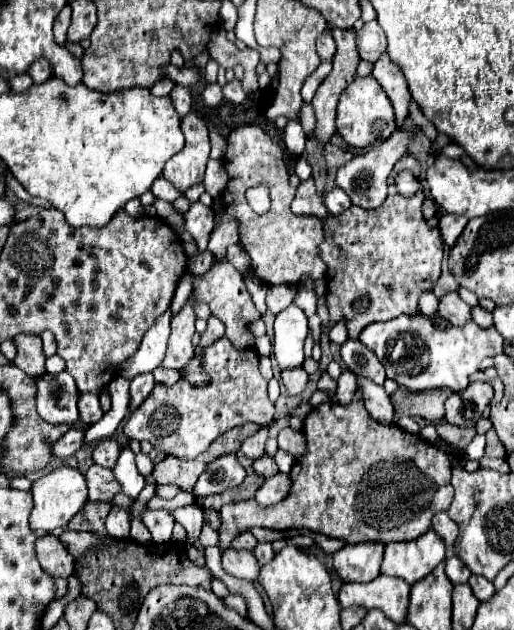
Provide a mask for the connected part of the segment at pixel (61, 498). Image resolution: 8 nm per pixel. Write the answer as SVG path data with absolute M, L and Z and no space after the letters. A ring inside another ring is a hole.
M58 467L52 473L40 477L38 481L34 481L30 493L32 493L32 499L34 499L34 509L30 513L30 527L34 531L36 529L52 531L56 527L66 527L68 521L88 501L86 499L86 479L78 469L72 469L72 467Z

